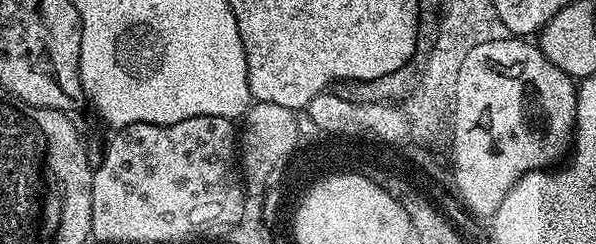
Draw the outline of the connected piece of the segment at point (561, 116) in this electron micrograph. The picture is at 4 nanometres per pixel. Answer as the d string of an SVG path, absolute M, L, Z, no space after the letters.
M501 35L481 43L466 57L469 61L469 113L477 113L477 145L501 145L501 157L477 157L477 189L469 189L469 197L463 202L465 209L485 219L492 218L507 191L515 187L520 177L536 169L556 166L570 152L577 127L577 85L574 78L559 71L551 59L541 54L536 44L528 45L525 41L528 40Z

